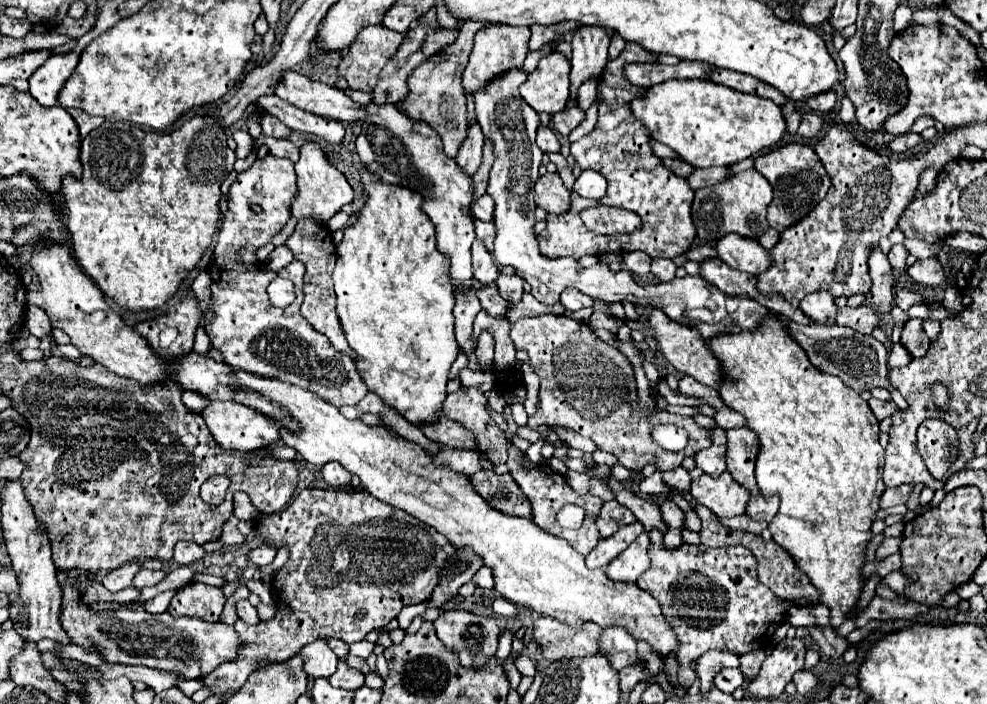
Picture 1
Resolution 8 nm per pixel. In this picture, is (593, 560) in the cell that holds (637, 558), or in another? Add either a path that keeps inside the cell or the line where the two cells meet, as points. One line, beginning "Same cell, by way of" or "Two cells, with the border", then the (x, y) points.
Two cells, with the border (605, 569), (613, 558), (624, 552), (625, 548), (630, 547), (631, 542), (644, 531)

